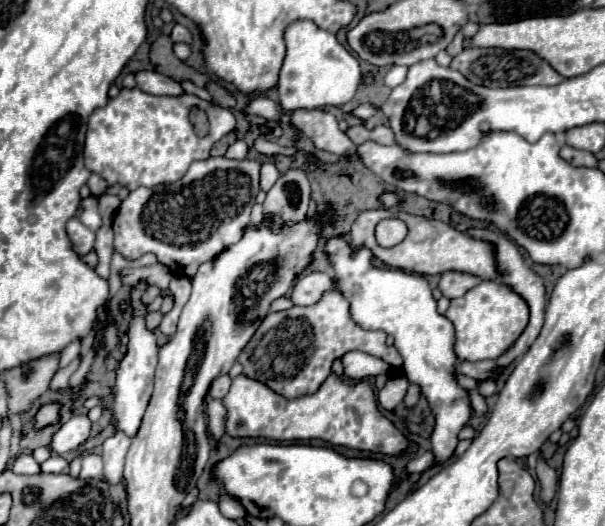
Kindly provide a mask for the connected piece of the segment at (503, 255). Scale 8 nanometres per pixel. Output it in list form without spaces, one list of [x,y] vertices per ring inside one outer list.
[[[468,230],[468,234],[480,236],[480,238],[490,240],[490,242],[496,244],[496,262],[498,262],[498,270],[504,274],[502,280],[504,280],[508,286],[512,286],[512,290],[518,292],[518,294],[528,302],[528,308],[530,308],[530,322],[528,322],[528,326],[526,326],[526,330],[524,330],[524,332],[520,334],[520,338],[510,346],[510,350],[506,350],[506,352],[496,360],[496,370],[494,370],[494,372],[496,372],[496,374],[504,374],[504,370],[506,370],[516,358],[520,358],[520,356],[524,356],[524,354],[528,352],[528,348],[532,346],[532,342],[538,338],[538,334],[540,334],[540,330],[542,330],[542,324],[544,324],[544,308],[546,308],[544,284],[542,284],[540,276],[526,266],[522,254],[518,252],[518,246],[516,246],[514,242],[510,242],[508,238],[500,238],[500,236],[496,236],[494,232],[488,232],[488,230]]]

